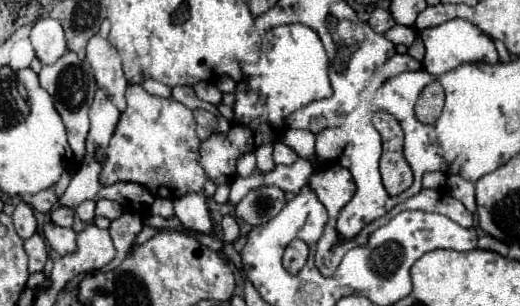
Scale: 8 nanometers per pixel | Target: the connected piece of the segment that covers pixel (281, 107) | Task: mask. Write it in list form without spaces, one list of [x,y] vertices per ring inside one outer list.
[[[292,23],[292,25],[280,25],[274,27],[270,31],[266,31],[262,35],[262,53],[260,53],[260,61],[256,65],[242,65],[242,71],[246,75],[246,81],[240,81],[236,85],[236,105],[234,105],[234,113],[236,117],[232,119],[232,127],[228,135],[212,135],[210,139],[202,141],[202,149],[200,149],[200,163],[206,169],[208,179],[212,179],[214,183],[222,185],[222,183],[230,183],[236,177],[236,159],[244,153],[254,151],[256,147],[260,147],[262,143],[268,141],[276,141],[282,133],[282,125],[284,125],[284,117],[290,115],[296,109],[302,109],[304,105],[318,101],[318,99],[326,99],[332,95],[332,87],[328,81],[328,57],[324,51],[324,45],[320,41],[320,37],[316,35],[316,31],[312,31],[310,27],[302,25],[302,23]]]

